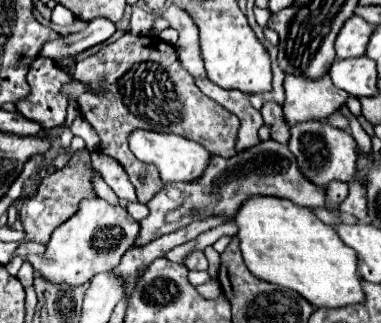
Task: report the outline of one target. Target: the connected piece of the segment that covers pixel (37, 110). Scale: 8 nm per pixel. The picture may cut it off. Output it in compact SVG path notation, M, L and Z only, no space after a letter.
M38 57L30 65L28 84L32 88L30 100L18 100L16 110L26 118L54 128L64 124L70 100L64 100L62 86L70 82L68 72L56 72L57 66L50 58Z

